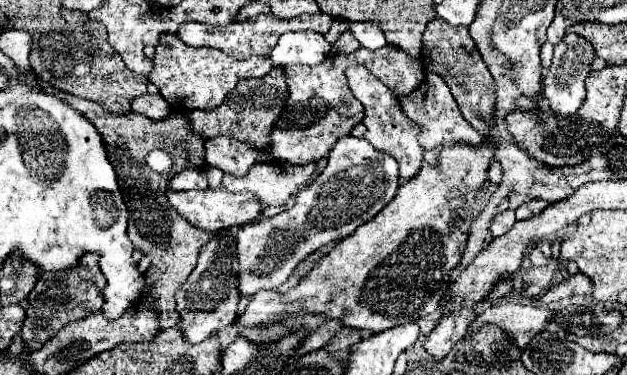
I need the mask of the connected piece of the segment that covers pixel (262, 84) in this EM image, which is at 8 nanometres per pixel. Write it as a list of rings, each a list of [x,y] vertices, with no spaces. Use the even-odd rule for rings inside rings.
[[[273,67],[265,77],[261,79],[241,79],[233,93],[225,97],[225,101],[213,109],[213,111],[189,111],[185,113],[191,121],[191,129],[195,129],[205,139],[227,135],[239,141],[247,141],[249,145],[257,147],[271,147],[271,131],[275,121],[279,119],[285,101],[289,97],[285,71],[279,67]]]

